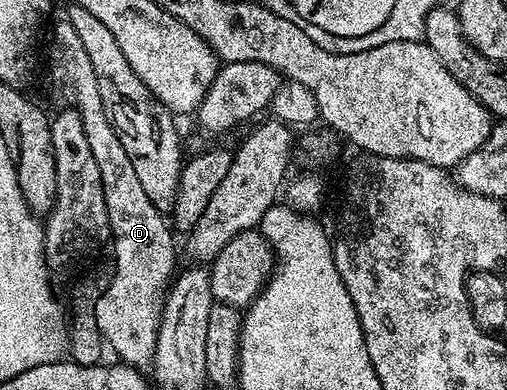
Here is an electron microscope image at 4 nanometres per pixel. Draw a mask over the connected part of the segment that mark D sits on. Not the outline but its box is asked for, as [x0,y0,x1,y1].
[48,21,177,369]

